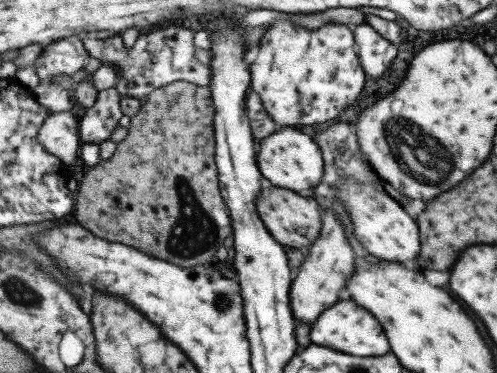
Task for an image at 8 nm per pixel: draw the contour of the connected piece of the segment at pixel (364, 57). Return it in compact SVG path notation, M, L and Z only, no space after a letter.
M360 24L353 27L355 33L355 48L359 53L363 70L366 70L367 78L385 74L387 66L393 66L395 62L395 50L397 46L385 40L379 33L367 25Z

